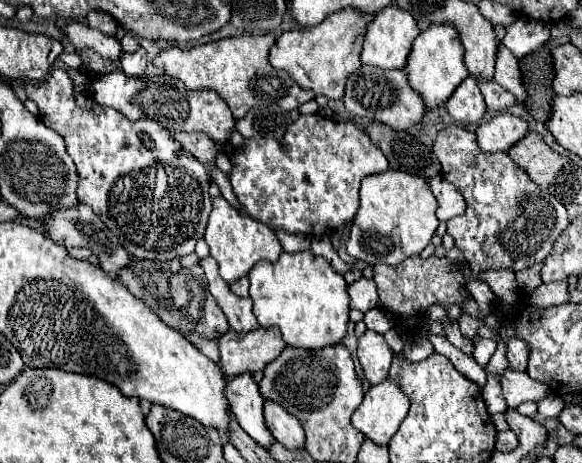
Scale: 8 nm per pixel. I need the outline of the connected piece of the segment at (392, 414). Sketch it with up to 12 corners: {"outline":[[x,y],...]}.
{"outline":[[386,379],[370,387],[352,425],[386,447],[408,397]]}

